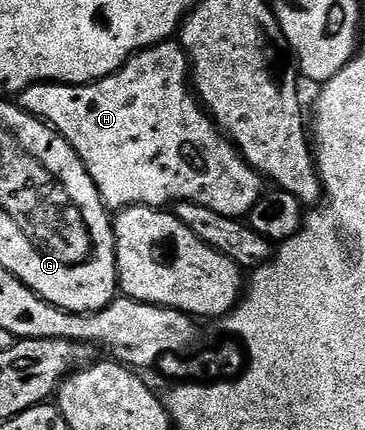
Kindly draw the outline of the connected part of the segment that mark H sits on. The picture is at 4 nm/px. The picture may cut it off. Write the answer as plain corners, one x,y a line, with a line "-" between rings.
168,41
159,43
155,47
149,47
146,51
140,51
137,55
132,55
118,71
111,75
106,75
104,79
99,79
96,83
80,83
72,85
70,83
34,83
29,89
25,89
17,96
20,107
29,115
35,115
38,119
51,124
59,134
69,141
69,145
81,157
85,169
89,173
91,180
97,185
99,196
103,203
112,212
118,213
125,207
158,207
166,208
168,205
177,203
196,203
205,205
205,209
213,209
213,213
228,215
234,219
250,216
253,205
258,201
259,196
265,190
265,180
258,171
254,171
239,154
238,147
220,131
214,119
199,102
192,84
189,82
189,60
187,52
183,50
183,44
179,41

